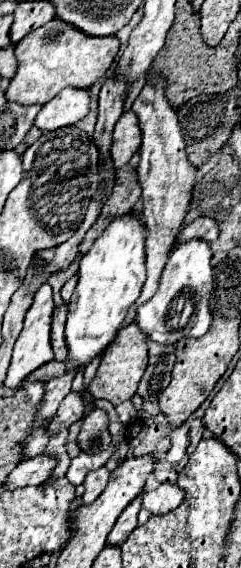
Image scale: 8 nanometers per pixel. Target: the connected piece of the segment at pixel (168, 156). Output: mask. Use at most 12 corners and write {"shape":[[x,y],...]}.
{"shape":[[148,76],[134,108],[150,300],[188,212],[196,168],[176,110]]}

